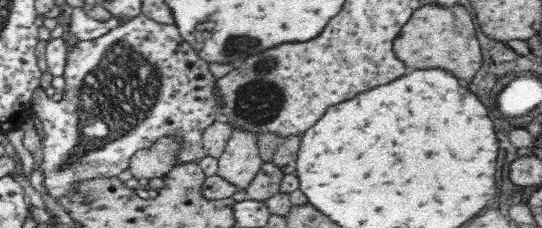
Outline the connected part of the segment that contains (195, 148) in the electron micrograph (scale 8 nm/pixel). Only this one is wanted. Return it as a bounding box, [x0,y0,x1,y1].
[31,16,218,202]

